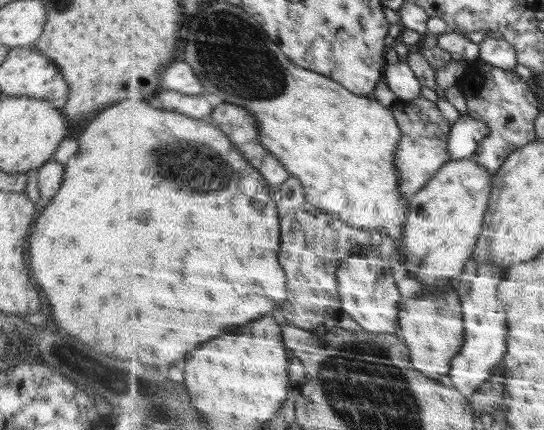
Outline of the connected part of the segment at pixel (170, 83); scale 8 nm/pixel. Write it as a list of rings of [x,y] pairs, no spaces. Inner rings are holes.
[[[186,61],[174,63],[164,71],[162,87],[168,90],[182,91],[190,95],[204,95],[205,85],[198,78],[198,74]]]

